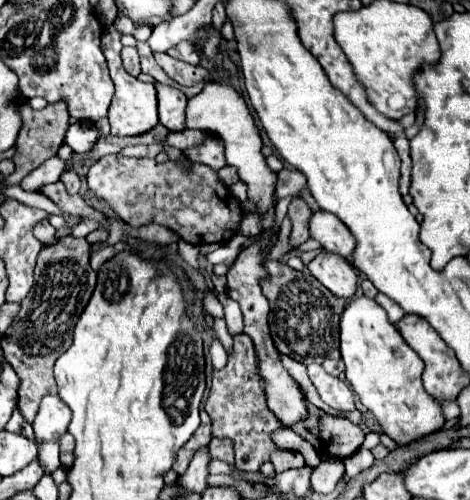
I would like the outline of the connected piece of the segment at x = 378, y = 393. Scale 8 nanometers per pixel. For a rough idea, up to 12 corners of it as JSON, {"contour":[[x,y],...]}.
{"contour":[[374,299],[346,305],[346,379],[396,445],[442,429],[424,363]]}

